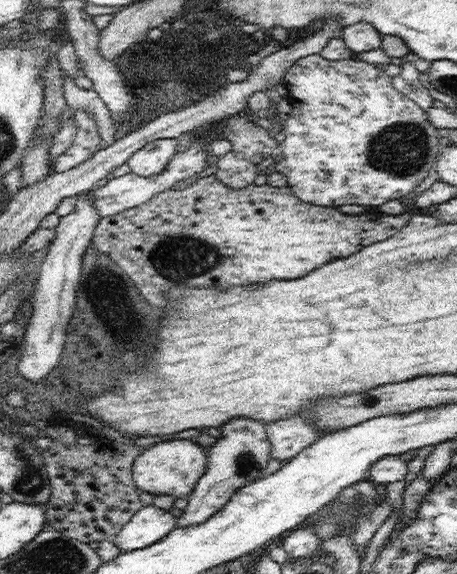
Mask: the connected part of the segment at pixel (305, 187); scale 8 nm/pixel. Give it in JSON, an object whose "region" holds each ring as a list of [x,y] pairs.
{"region":[[[311,54],[295,61],[294,64],[285,72],[284,79],[282,82],[283,85],[287,87],[287,90],[289,91],[286,97],[289,100],[289,103],[291,103],[292,112],[291,114],[289,114],[289,118],[287,120],[282,121],[286,139],[280,144],[280,146],[282,147],[283,155],[285,155],[286,158],[279,160],[278,162],[275,163],[275,165],[276,165],[276,171],[281,172],[287,178],[288,186],[290,187],[291,190],[293,190],[293,193],[300,199],[300,201],[303,201],[305,203],[319,204],[325,207],[331,207],[331,206],[335,207],[338,205],[353,204],[353,205],[368,206],[370,208],[375,209],[376,207],[383,205],[383,203],[391,201],[391,199],[403,199],[406,196],[407,197],[412,196],[412,193],[416,189],[416,187],[428,176],[430,171],[435,168],[436,159],[438,158],[441,152],[441,147],[438,144],[439,141],[438,130],[436,129],[436,127],[433,127],[431,123],[429,123],[425,111],[423,111],[412,99],[409,99],[406,95],[403,95],[400,91],[395,90],[395,87],[393,87],[392,85],[392,77],[389,76],[384,69],[377,67],[375,64],[367,63],[359,59],[349,58],[349,59],[340,59],[339,61],[329,61],[328,59],[325,59],[321,54]]]}

